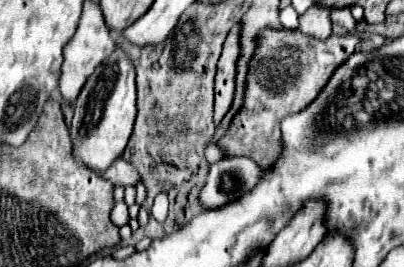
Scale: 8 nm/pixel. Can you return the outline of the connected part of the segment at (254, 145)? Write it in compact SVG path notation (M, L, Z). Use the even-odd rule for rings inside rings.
M266 30L260 36L256 56L250 62L244 106L234 116L230 130L218 146L222 146L228 156L252 158L264 170L274 166L274 160L278 160L278 154L282 152L280 122L314 102L314 98L322 92L322 86L326 86L326 80L330 80L330 74L334 74L334 70L350 54L354 54L360 40L360 36L348 34L330 36L326 42L320 42L300 30Z

